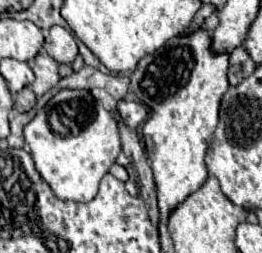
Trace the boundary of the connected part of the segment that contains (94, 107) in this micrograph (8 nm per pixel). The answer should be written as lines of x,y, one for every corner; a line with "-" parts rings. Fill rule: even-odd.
62,89
42,111
24,127
26,143
30,145
34,163
42,179
52,187
58,199
92,201
98,193
100,179
116,163
120,153
120,135
116,119
90,91

